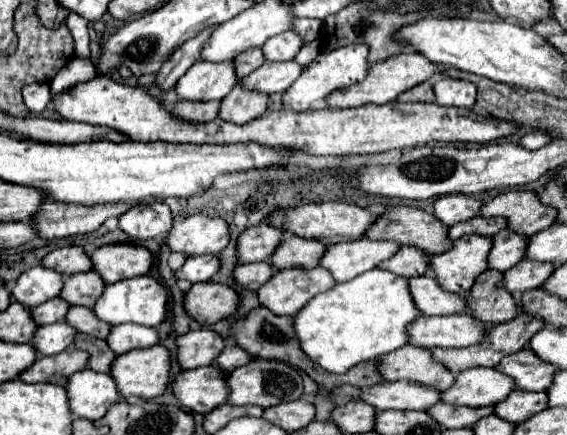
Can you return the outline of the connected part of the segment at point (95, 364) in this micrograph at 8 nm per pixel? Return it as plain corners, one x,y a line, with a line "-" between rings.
77,334
75,346
89,352
89,356
91,356
89,366
93,370
99,370
99,372
111,370
111,364
115,360
115,352
109,350
105,340
99,340
99,338
93,338
93,336
87,336
87,334

